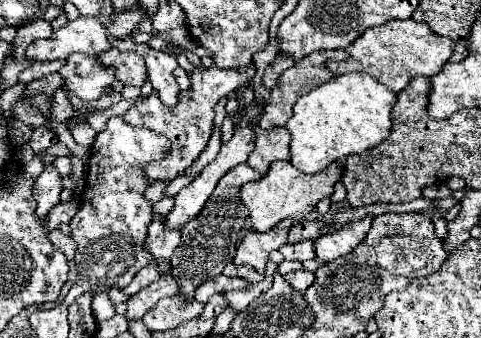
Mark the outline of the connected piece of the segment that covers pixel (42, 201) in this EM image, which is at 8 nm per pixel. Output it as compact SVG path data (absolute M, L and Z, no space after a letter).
M48 164L34 184L34 198L38 202L40 218L46 216L60 202L60 192L62 192L62 176L58 174L54 164Z

